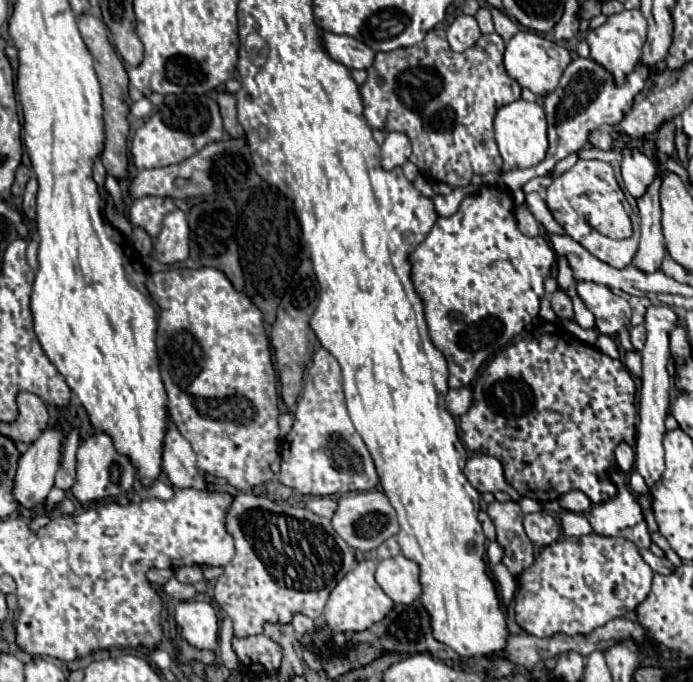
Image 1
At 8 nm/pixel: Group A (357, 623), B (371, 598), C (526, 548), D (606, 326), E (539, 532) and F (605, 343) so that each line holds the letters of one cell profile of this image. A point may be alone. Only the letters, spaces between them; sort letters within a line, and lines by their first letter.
A B
C
D
E
F

